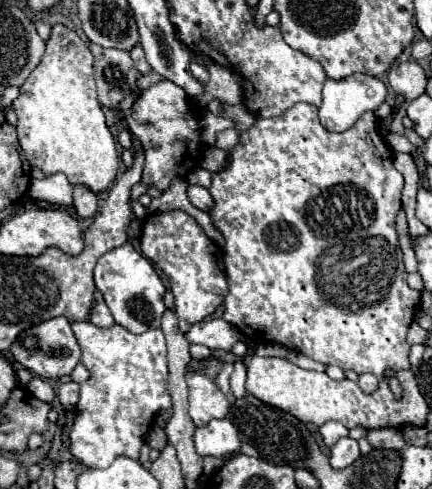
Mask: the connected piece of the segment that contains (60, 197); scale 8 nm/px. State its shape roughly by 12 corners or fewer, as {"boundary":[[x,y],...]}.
{"boundary":[[65,174],[33,180],[29,196],[71,206],[73,186]]}

